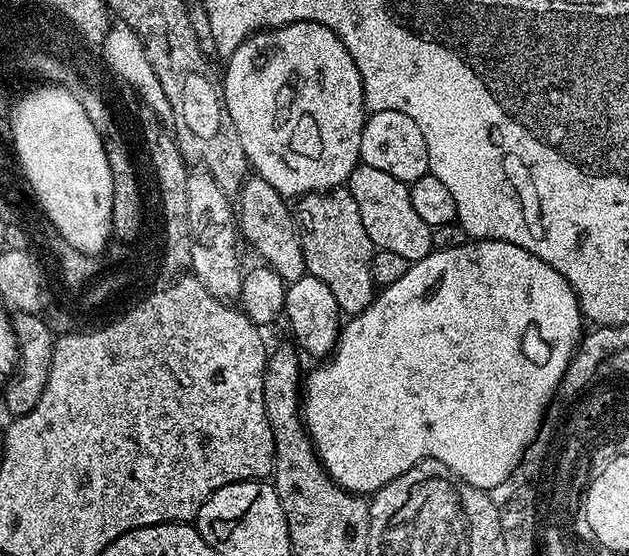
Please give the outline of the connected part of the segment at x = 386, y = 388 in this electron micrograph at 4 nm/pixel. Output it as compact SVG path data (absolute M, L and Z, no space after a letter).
M483 239L469 240L462 247L438 249L428 254L421 261L409 264L406 275L395 283L383 286L373 297L366 311L355 314L352 321L343 326L336 347L330 356L312 374L307 374L302 385L302 416L308 435L312 439L312 447L324 467L324 472L349 493L371 495L386 483L398 479L410 467L420 461L433 460L450 467L454 475L458 475L466 483L485 491L493 491L503 482L509 480L509 469L520 450L533 435L536 411L543 408L548 401L548 392L560 378L560 371L568 366L568 360L581 344L580 321L582 314L576 292L570 283L550 263L538 259L530 250L518 247L505 241L486 241Z

